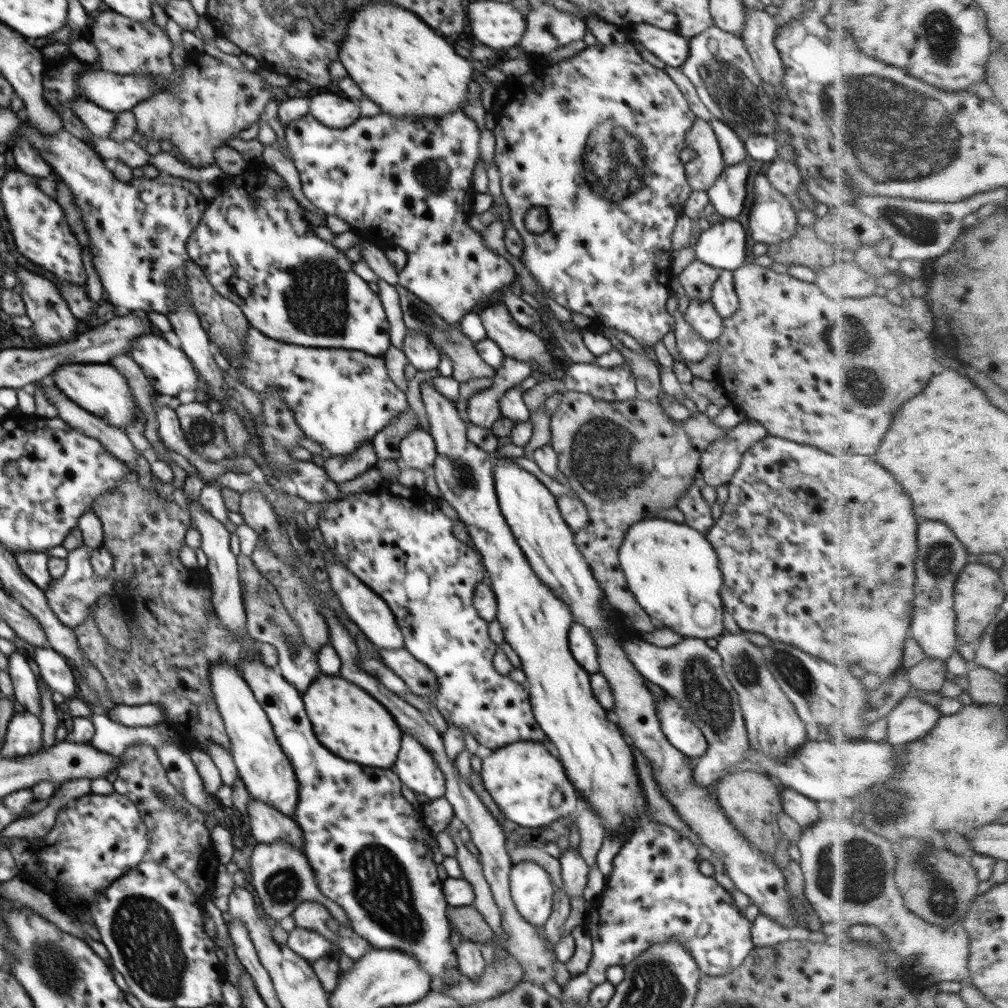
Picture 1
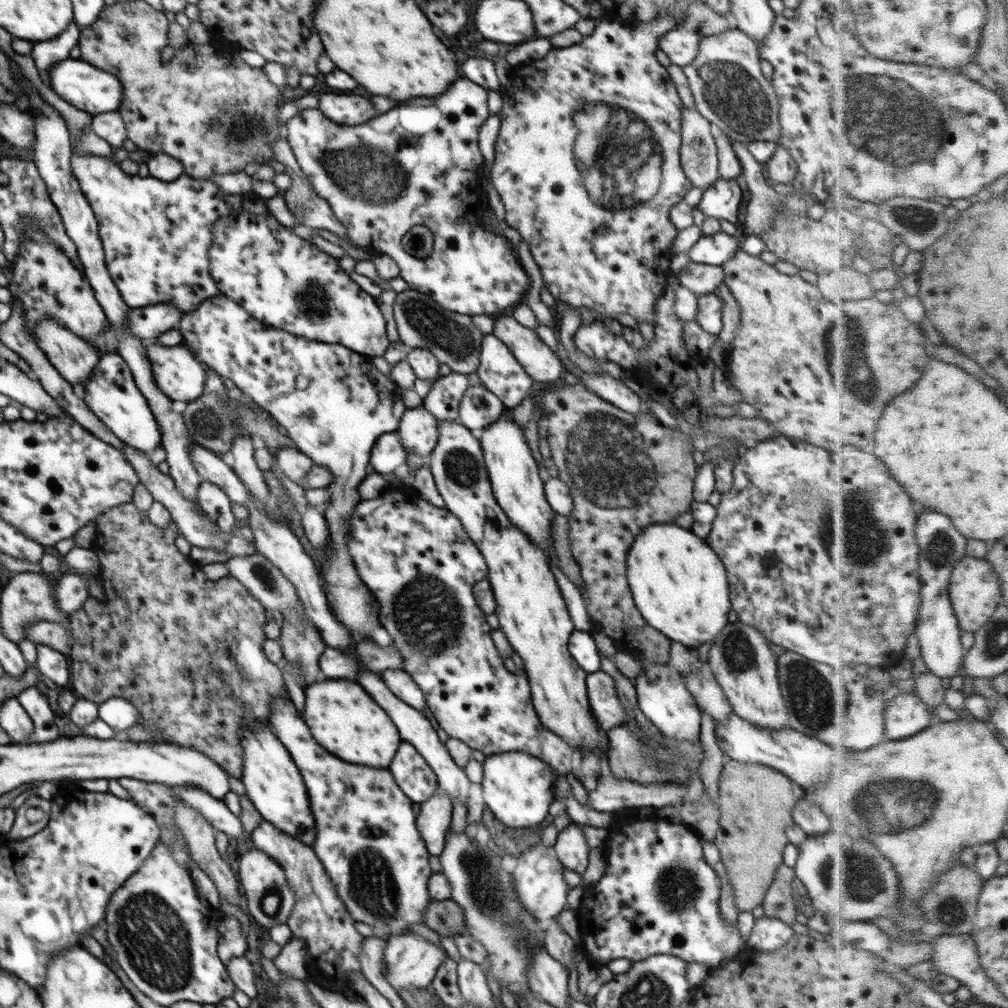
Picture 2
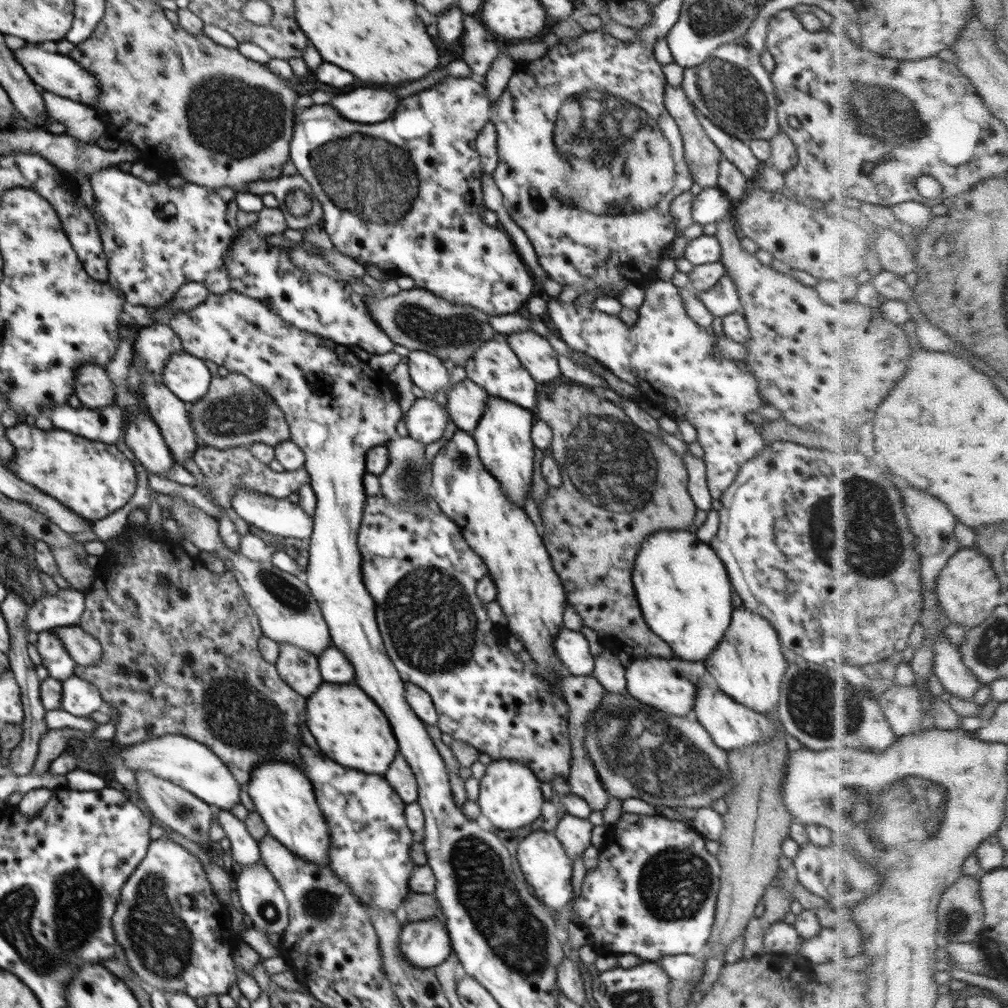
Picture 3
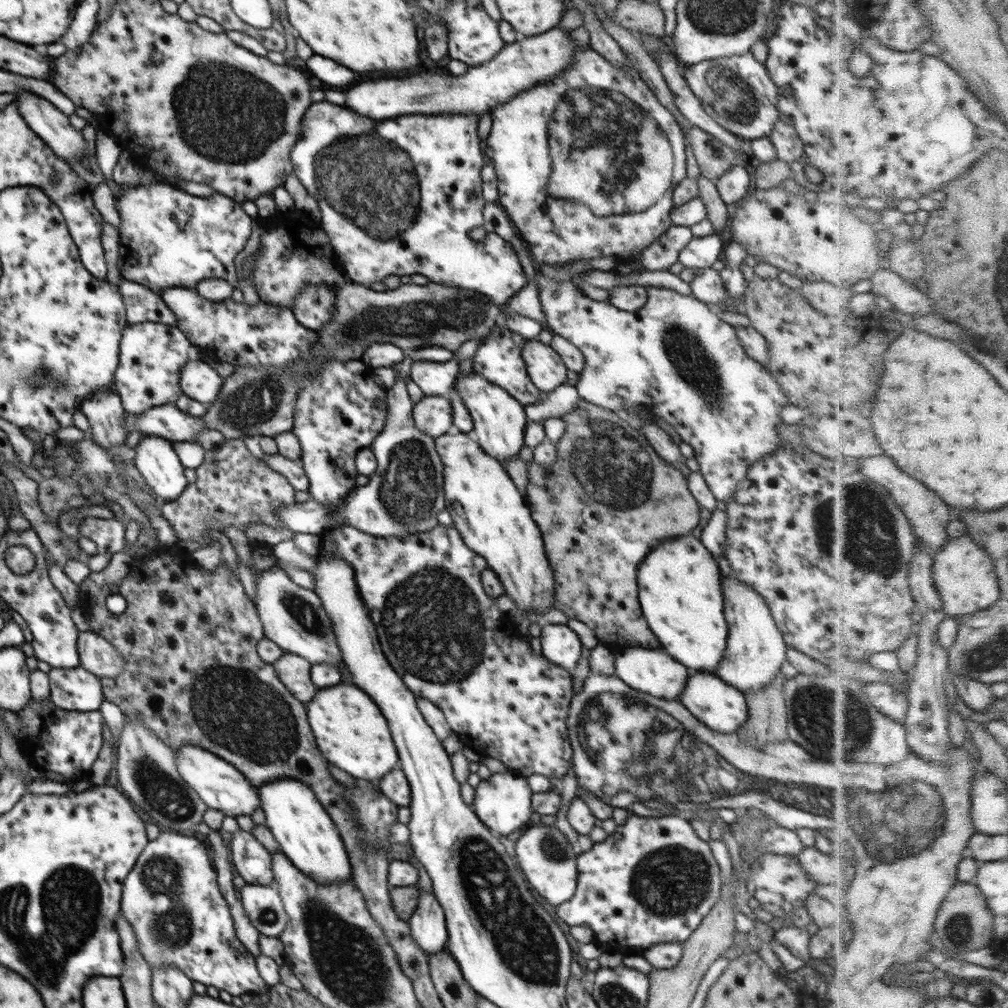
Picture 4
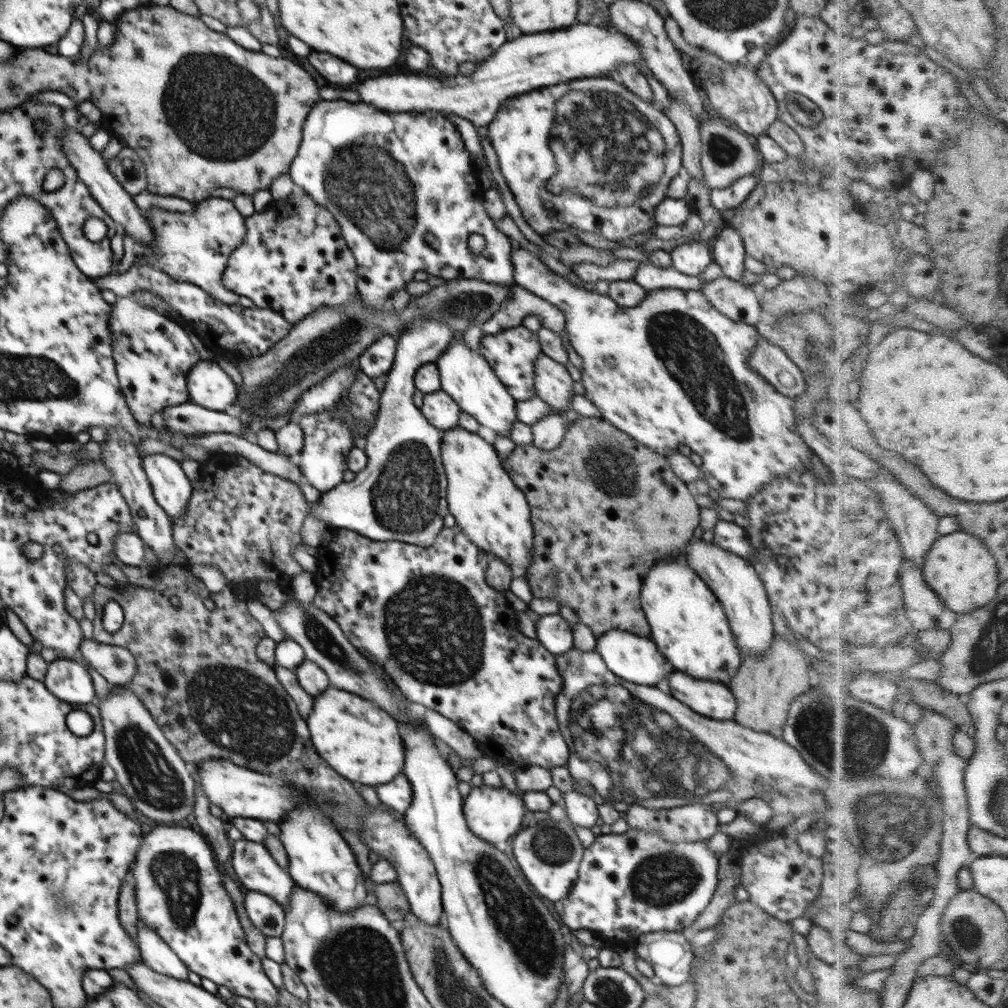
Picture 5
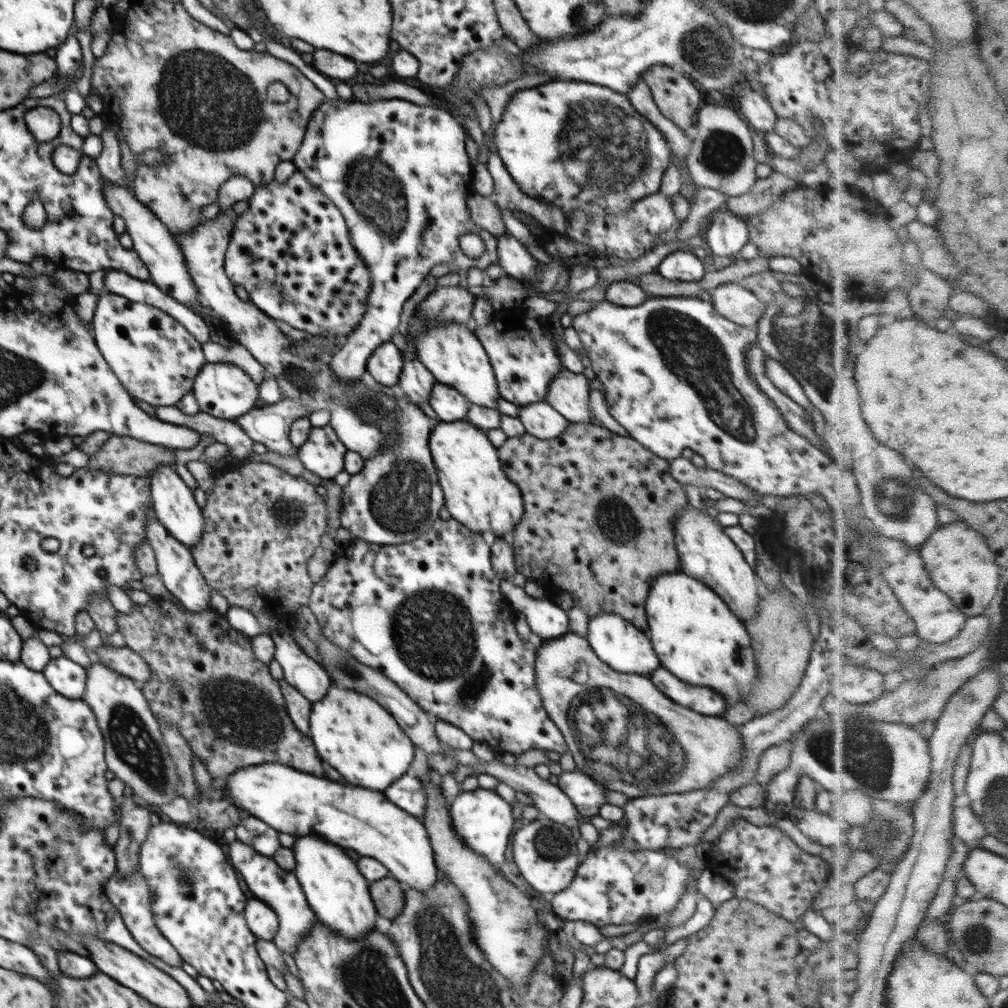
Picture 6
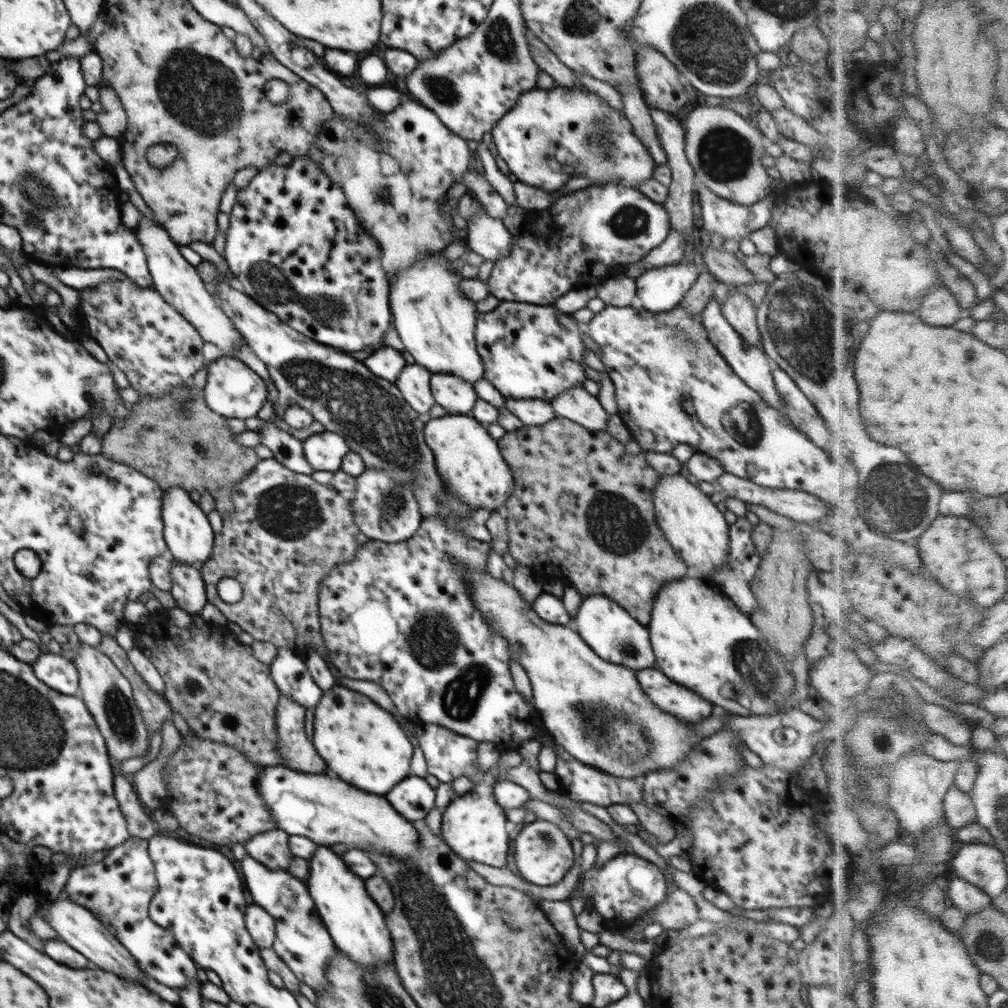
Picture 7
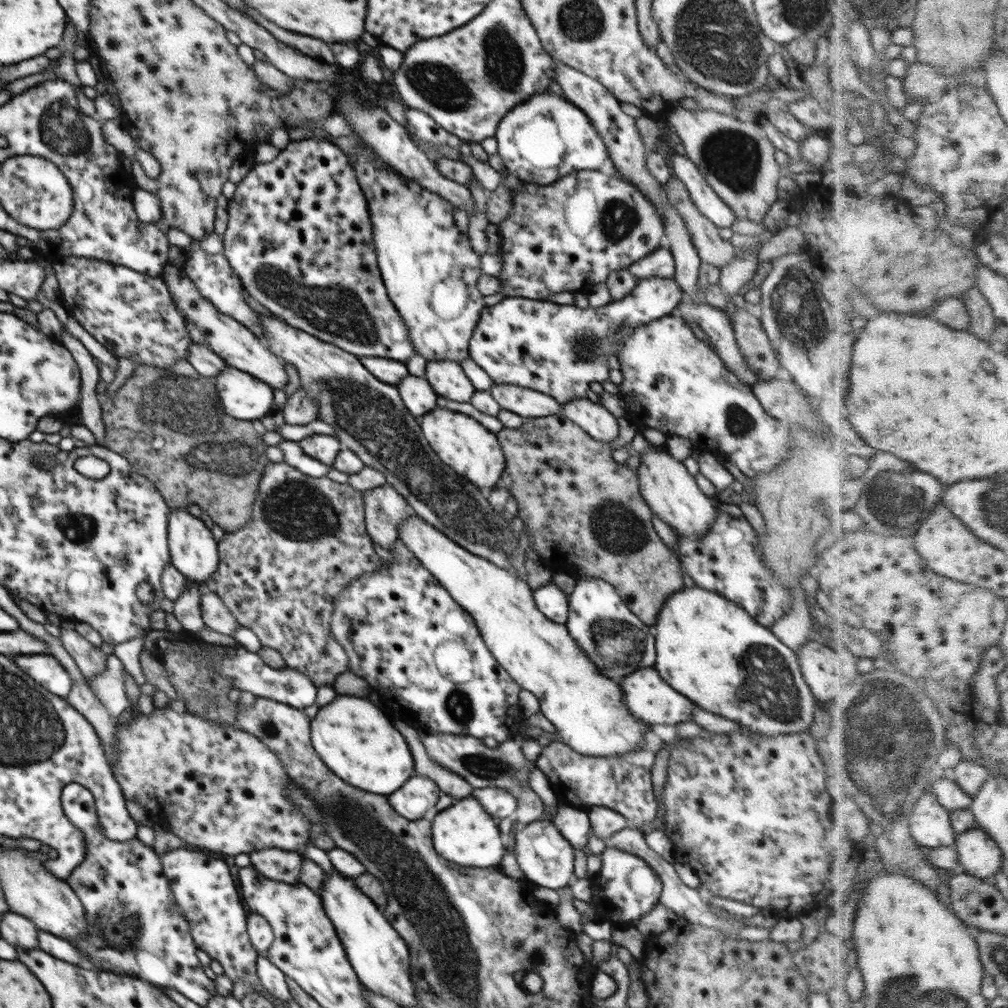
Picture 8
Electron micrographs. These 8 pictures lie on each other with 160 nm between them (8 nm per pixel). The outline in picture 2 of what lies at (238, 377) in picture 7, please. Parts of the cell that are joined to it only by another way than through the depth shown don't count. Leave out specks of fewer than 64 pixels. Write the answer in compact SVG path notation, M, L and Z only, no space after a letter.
M158 340L144 345L155 383L168 398L189 403L203 394L206 370L188 348L167 347Z

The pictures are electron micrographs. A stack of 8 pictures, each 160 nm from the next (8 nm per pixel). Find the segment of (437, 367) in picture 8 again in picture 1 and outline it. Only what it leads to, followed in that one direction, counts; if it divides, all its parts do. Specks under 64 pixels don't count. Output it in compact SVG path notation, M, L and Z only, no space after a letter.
M420 426L415 428L408 436L404 436L398 447L401 459L406 466L424 470L433 466L437 452L435 440L432 435Z

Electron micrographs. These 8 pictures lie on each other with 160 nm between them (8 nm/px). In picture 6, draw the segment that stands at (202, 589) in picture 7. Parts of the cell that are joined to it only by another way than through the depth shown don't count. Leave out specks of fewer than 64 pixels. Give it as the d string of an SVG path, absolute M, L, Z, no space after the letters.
M150 508L150 512L145 518L145 531L147 542L155 554L157 572L169 592L188 610L199 613L208 608L211 604L210 593L212 590L196 566L195 557L186 545L183 545L176 537L170 536L170 533L158 520L153 508Z

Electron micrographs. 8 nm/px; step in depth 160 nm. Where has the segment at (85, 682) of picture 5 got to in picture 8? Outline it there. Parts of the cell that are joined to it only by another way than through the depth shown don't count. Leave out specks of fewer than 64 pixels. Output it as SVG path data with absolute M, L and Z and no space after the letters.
M50 653L14 656L15 663L46 690L59 697L66 697L73 687L69 672Z

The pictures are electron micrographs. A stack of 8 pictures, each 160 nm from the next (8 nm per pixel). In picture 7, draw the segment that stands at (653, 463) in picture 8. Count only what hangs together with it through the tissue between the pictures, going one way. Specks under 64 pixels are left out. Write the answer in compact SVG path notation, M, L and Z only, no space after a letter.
M659 474L660 480L657 482L654 491L654 512L656 520L666 540L672 545L677 554L687 564L696 568L703 576L703 579L711 576L711 572L721 570L727 564L729 553L729 524L726 522L724 514L717 508L710 496L700 491L699 487L690 483L686 477L679 474Z

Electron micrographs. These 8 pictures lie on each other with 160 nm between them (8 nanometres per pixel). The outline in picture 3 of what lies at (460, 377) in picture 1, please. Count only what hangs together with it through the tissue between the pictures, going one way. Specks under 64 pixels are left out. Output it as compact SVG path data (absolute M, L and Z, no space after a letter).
M414 288L387 298L378 297L379 294L373 297L362 294L366 310L394 344L410 351L429 352L442 361L452 361L456 367L465 367L476 350L496 333L490 324L489 314L473 307L447 302L428 290Z

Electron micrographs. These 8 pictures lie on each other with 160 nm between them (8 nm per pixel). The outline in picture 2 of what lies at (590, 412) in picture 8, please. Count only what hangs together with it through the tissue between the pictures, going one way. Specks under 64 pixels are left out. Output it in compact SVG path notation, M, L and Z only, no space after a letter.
M502 316L494 321L492 334L497 336L532 379L549 385L560 378L562 366L555 352L536 334L512 316Z

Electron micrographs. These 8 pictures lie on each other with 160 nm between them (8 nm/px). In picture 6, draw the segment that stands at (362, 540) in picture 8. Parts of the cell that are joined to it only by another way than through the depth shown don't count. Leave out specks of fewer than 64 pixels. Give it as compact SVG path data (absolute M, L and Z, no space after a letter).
M250 461L231 472L212 475L212 490L203 502L206 506L201 508L205 522L203 533L195 546L189 548L196 566L211 590L222 593L229 606L247 608L258 616L260 634L267 634L270 628L287 631L293 622L296 624L296 610L309 603L313 583L306 564L319 546L328 524L326 502L318 496L315 486L303 477L290 475L269 463Z

